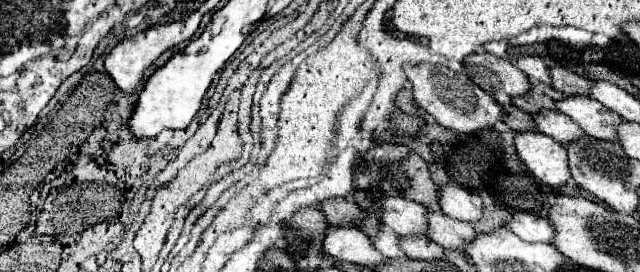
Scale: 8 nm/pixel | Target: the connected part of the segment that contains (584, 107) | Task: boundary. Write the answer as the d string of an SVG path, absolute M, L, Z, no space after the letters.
M578 94L566 96L562 100L556 100L556 110L570 116L588 136L618 142L614 136L616 126L622 122L622 118L612 110L606 110L602 104L594 102L594 98Z

